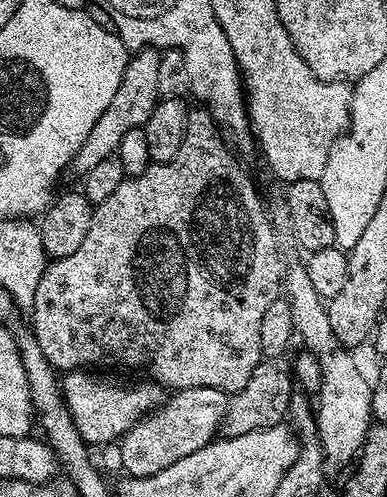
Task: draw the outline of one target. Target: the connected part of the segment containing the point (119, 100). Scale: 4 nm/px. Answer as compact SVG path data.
M144 49L136 51L130 56L125 65L125 73L121 73L121 85L117 85L117 93L113 93L113 101L105 108L105 113L97 117L97 125L85 137L81 149L77 149L73 160L73 171L79 177L87 174L93 165L105 161L105 157L116 154L129 129L143 127L145 121L149 121L149 113L153 113L155 104L161 96L157 89L157 65L159 64L160 52L155 49Z

